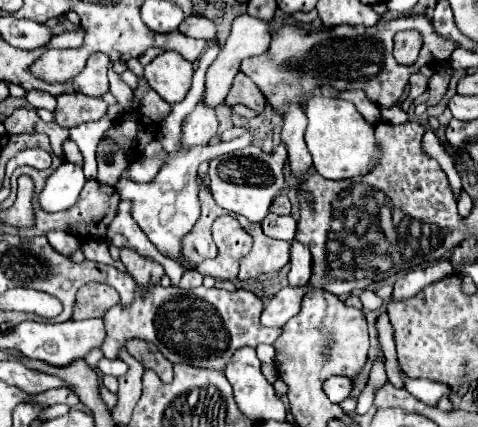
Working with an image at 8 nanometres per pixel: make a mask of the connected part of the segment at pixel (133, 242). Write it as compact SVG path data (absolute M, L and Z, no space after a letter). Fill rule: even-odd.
M130 200L120 202L118 216L112 222L112 228L108 228L108 240L120 250L130 248L144 258L148 256L154 262L158 260L158 264L162 264L166 260L158 252L158 248L148 240L148 236L142 232L142 228L136 224L136 220L132 218L132 202Z

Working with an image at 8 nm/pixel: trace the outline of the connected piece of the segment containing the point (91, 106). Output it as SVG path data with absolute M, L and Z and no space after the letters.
M60 94L54 110L54 122L62 128L74 128L82 122L96 122L106 114L106 102L84 94Z

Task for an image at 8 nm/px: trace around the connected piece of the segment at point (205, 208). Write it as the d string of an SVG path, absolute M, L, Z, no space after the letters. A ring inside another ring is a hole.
M198 176L198 186L200 186L200 218L198 222L194 224L194 228L188 232L188 236L184 236L182 240L182 250L180 254L184 256L186 262L198 266L200 262L208 260L208 258L214 258L216 256L216 244L212 240L212 234L210 234L210 226L212 222L224 214L224 210L220 210L214 200L212 200L212 194L208 190L208 186L204 184L204 180Z

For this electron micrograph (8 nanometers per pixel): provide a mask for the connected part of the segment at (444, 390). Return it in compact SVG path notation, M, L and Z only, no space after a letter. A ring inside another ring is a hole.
M400 370L400 376L404 380L404 388L414 394L418 400L422 402L428 402L428 404L436 404L440 400L440 396L448 394L448 386L440 384L440 382L430 382L430 380L412 380L408 378L402 370Z

